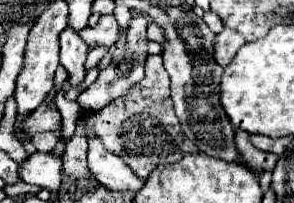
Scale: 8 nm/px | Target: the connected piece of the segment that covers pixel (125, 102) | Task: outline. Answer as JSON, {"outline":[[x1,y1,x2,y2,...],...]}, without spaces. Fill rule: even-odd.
{"outline":[[150,55,146,61,146,77,134,85,124,97,116,99,102,111,90,113,90,127,98,131,98,137,108,151,122,157,128,167,140,177,148,179,154,167,176,163,186,153,198,153,198,147,190,143,180,129,170,101,170,79,162,65,160,55]]}

